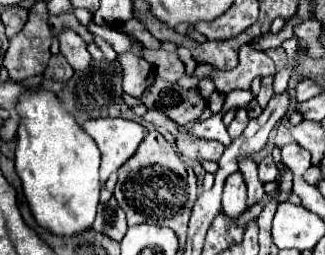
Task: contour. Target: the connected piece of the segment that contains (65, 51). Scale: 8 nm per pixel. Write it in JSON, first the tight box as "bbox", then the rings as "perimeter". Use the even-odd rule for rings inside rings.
{"bbox":[56,29,92,69],"perimeter":[[[62,29],[56,33],[56,37],[60,41],[60,53],[74,69],[86,69],[86,65],[90,65],[92,57],[86,51],[86,41],[78,33],[72,29]]]}

